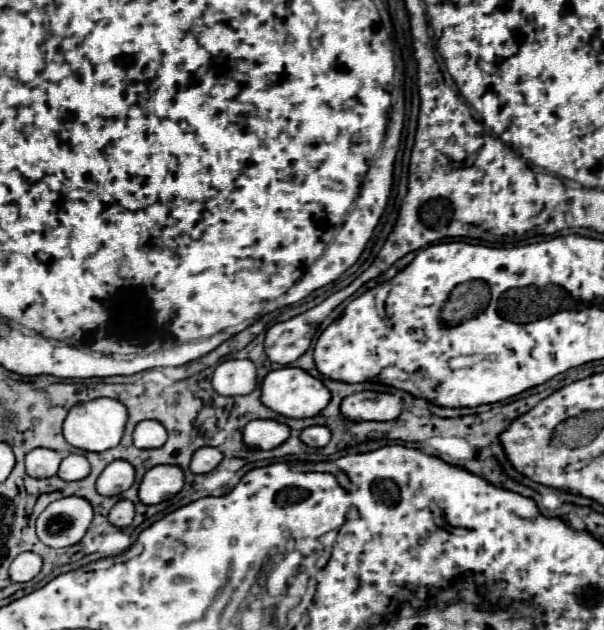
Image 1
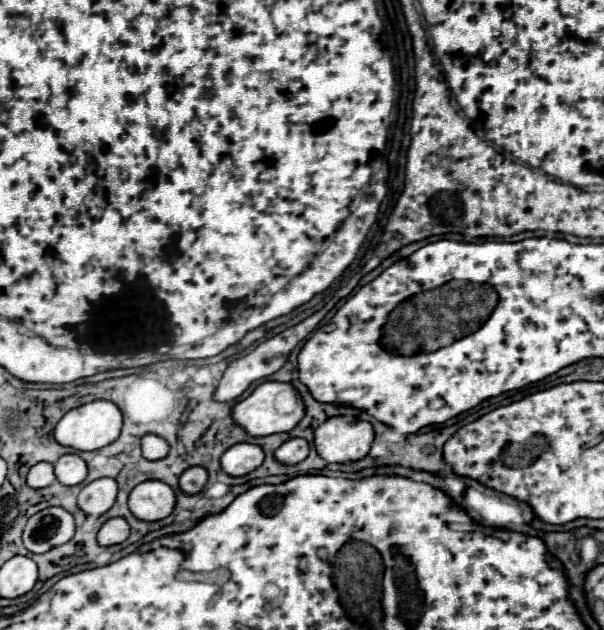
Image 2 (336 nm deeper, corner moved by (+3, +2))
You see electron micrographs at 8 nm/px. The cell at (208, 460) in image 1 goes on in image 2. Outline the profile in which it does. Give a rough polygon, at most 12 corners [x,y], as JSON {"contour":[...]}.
{"contour":[[201,466],[185,470],[179,478],[183,494],[199,494],[207,484]]}

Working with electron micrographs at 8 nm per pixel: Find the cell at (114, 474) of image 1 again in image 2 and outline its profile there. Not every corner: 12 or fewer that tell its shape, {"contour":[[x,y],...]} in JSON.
{"contour":[[99,478],[87,484],[77,506],[103,516],[117,498],[117,482]]}

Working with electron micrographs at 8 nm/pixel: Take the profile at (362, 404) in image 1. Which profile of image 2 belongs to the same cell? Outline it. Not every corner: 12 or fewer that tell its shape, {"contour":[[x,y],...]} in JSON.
{"contour":[[329,418],[315,450],[329,464],[357,462],[373,444],[365,420]]}

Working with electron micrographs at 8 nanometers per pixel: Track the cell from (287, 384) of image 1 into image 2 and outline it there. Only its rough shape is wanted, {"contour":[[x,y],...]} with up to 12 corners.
{"contour":[[263,382],[231,418],[249,436],[289,432],[305,406],[291,384]]}

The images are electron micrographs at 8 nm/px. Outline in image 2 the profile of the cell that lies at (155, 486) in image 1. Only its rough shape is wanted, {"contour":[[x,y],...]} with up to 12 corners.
{"contour":[[141,482],[129,494],[135,518],[155,522],[175,508],[165,482]]}

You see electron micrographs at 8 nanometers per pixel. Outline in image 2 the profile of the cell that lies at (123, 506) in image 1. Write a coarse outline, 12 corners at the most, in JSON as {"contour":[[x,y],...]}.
{"contour":[[123,518],[107,520],[97,542],[101,546],[121,544],[129,538]]}

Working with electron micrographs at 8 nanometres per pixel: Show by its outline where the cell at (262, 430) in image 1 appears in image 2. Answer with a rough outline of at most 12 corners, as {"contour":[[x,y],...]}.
{"contour":[[235,444],[221,456],[229,476],[245,476],[263,464],[255,444]]}

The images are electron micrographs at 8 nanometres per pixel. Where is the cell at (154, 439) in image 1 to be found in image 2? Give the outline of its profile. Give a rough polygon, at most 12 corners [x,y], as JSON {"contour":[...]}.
{"contour":[[155,434],[143,436],[141,448],[147,460],[161,460],[169,444]]}

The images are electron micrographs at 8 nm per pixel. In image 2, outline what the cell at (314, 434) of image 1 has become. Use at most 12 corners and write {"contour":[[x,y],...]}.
{"contour":[[291,438],[275,450],[277,462],[299,464],[309,454],[303,438]]}

